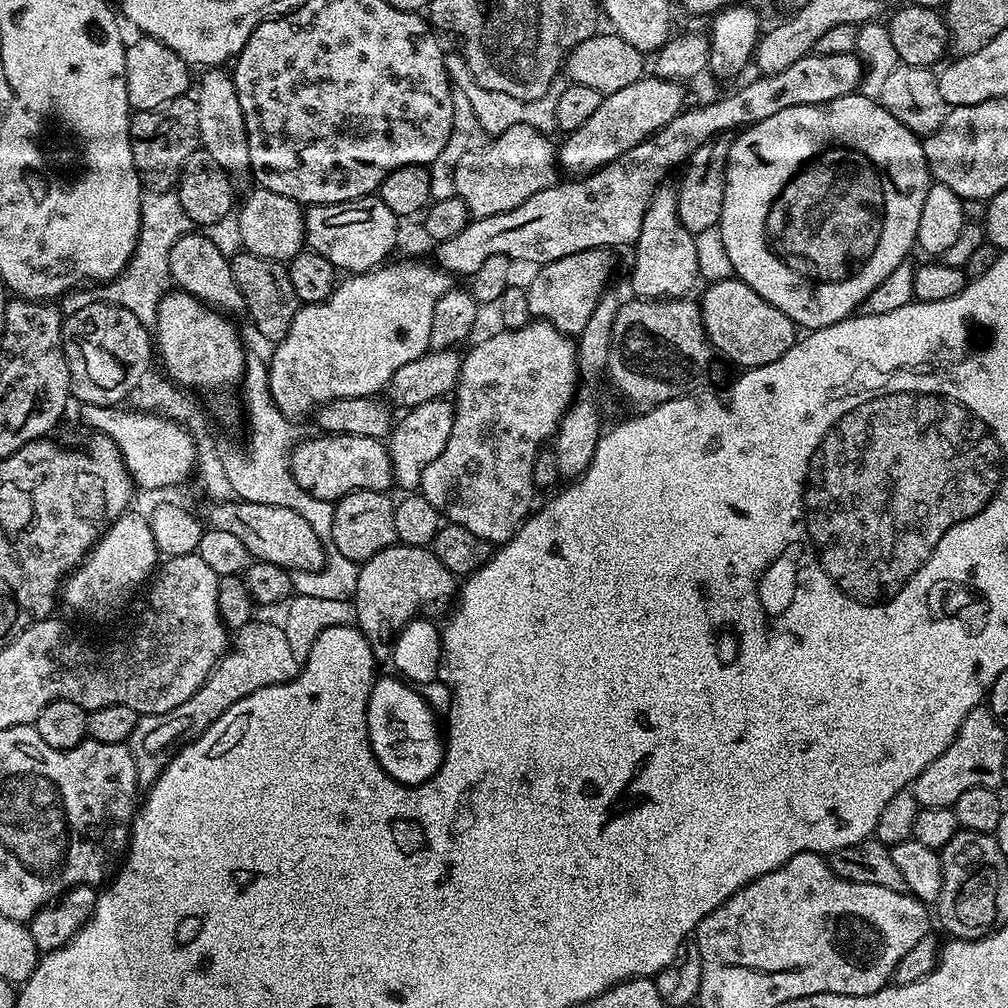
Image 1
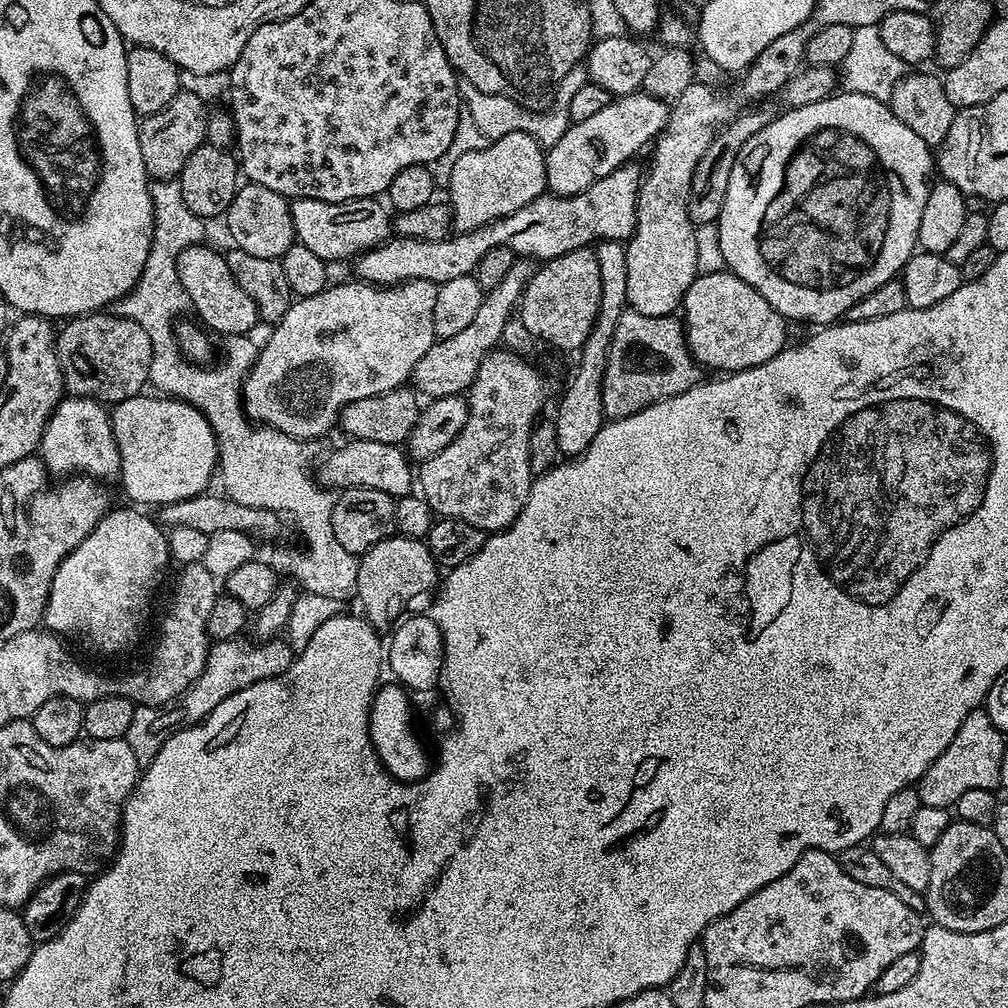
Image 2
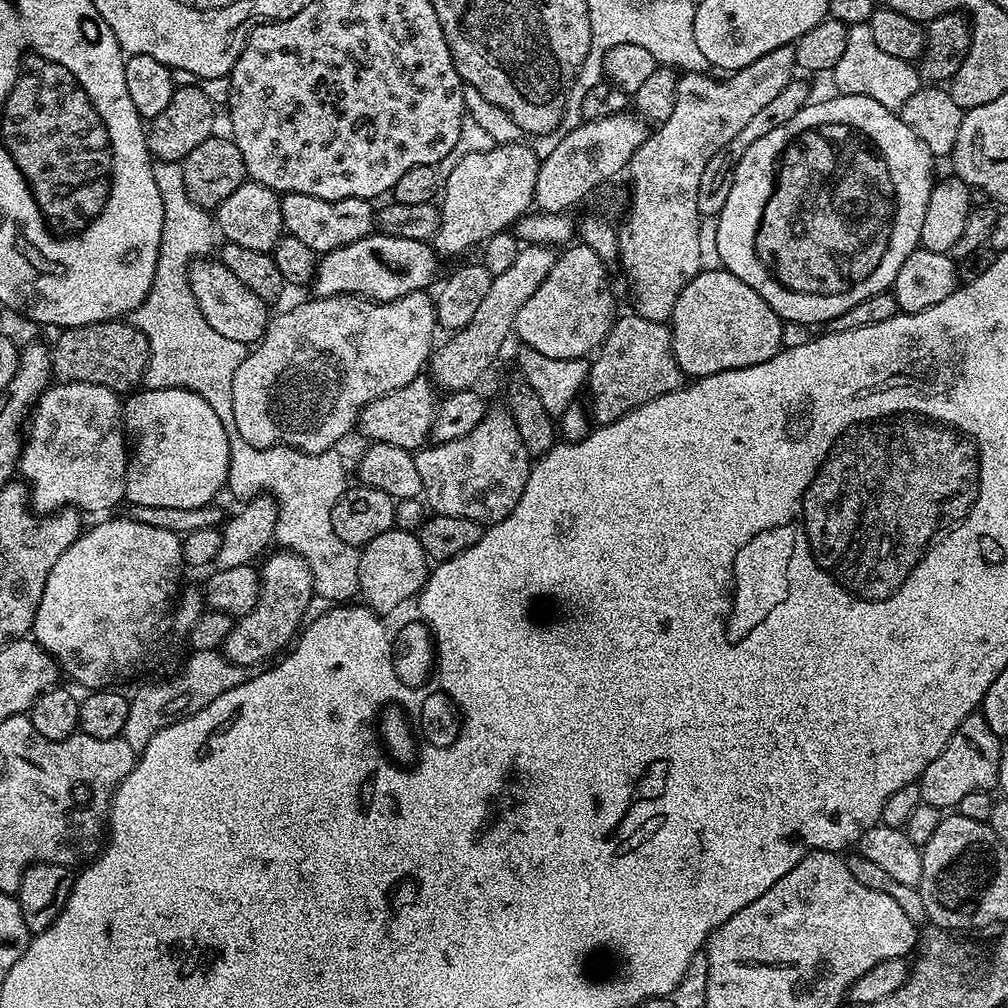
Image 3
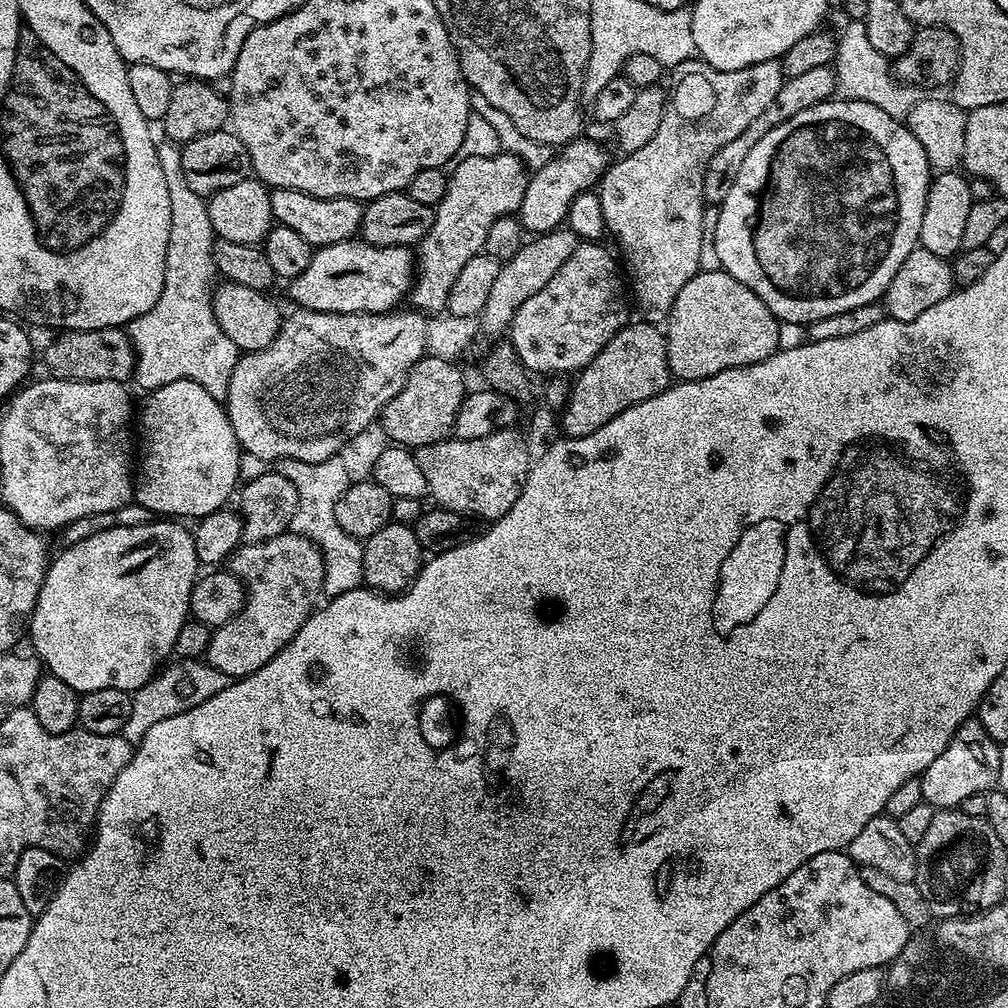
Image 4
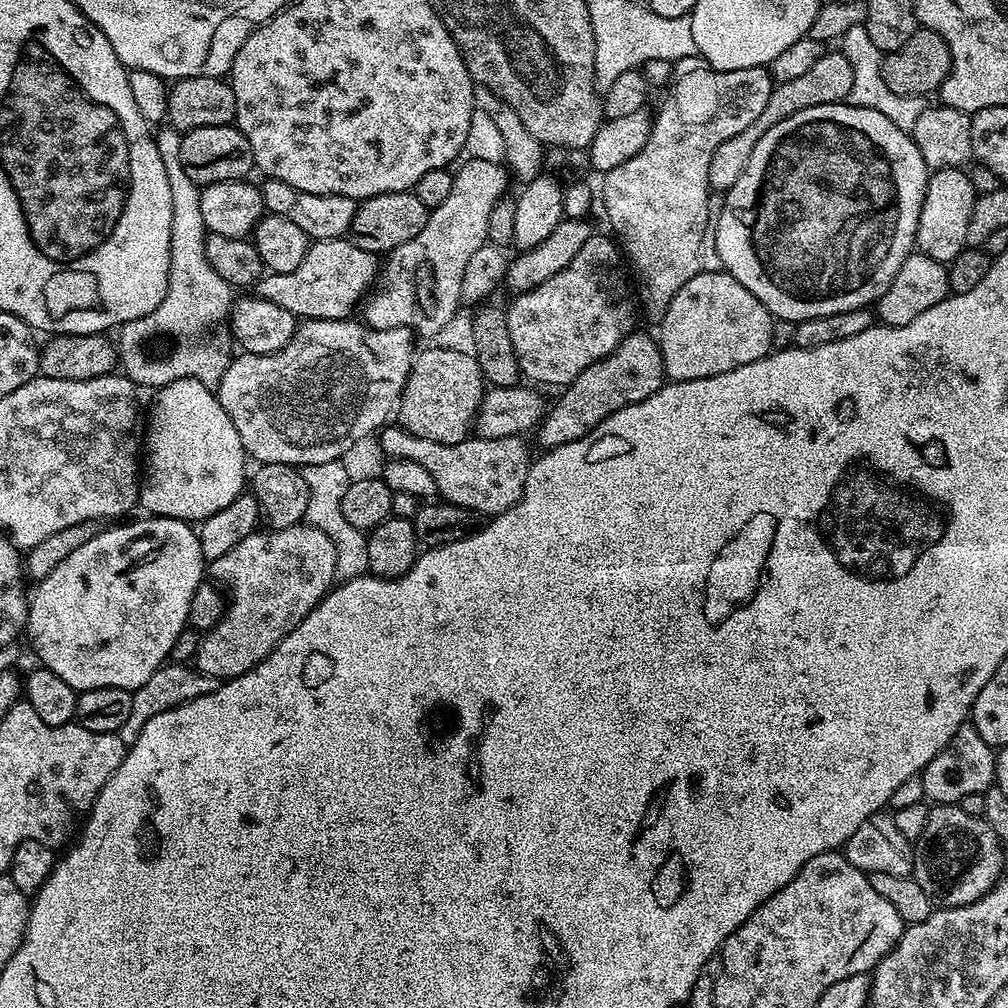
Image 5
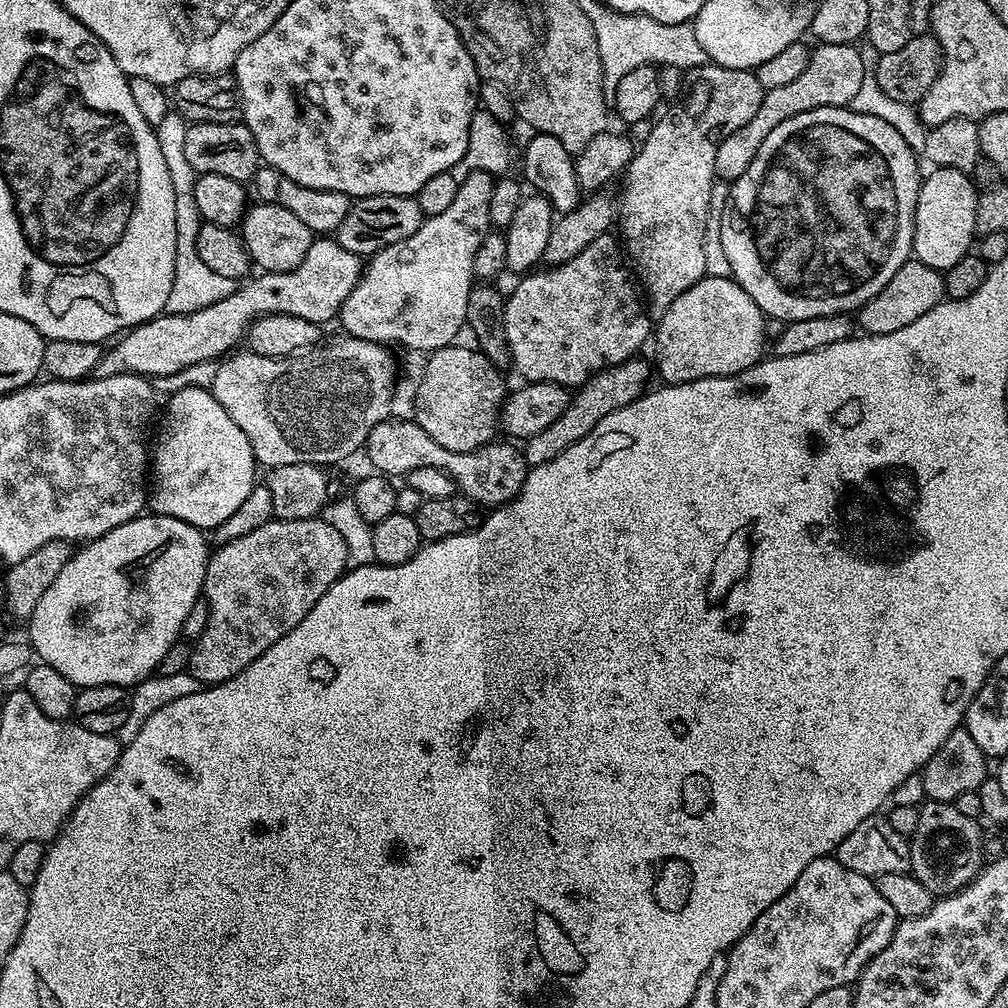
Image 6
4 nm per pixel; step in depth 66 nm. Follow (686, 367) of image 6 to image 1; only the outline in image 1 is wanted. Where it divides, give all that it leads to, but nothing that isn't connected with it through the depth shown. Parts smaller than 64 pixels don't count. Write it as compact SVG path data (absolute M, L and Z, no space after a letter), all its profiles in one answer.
M733 278L708 284L705 289L704 297L699 297L698 303L708 342L719 355L721 352L726 359L741 364L741 369L766 366L796 345L798 325L786 318L782 310L770 306L770 302L746 286L746 282Z

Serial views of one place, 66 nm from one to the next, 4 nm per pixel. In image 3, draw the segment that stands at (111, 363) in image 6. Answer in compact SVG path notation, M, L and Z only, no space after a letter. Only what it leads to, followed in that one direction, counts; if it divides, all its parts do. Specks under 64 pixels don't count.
M373 234L323 253L316 266L311 291L321 296L363 296L373 302L390 302L435 285L438 253L429 241Z

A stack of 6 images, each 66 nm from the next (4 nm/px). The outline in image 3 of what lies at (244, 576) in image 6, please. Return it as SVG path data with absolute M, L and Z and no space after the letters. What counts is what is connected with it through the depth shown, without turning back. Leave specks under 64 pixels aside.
M287 550L274 552L258 568L261 592L257 605L248 614L235 621L222 647L227 660L247 669L253 666L252 664L263 665L268 662L263 660L270 659L275 652L283 653L297 639L306 620L307 604L314 595L310 566L306 566L304 559L296 552Z

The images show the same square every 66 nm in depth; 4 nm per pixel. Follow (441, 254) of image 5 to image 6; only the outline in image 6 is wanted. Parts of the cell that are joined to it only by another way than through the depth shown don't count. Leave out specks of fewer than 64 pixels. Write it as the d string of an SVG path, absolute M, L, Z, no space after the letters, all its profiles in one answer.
M471 172L465 180L460 181L460 189L458 194L454 194L454 202L447 210L442 210L442 214L437 216L429 216L423 222L422 226L418 226L418 230L414 230L414 234L410 234L410 238L402 238L402 242L394 242L394 246L386 246L382 251L375 252L367 261L366 267L363 269L362 275L358 283L354 286L354 290L350 292L350 298L346 298L346 302L340 307L340 315L338 324L341 324L343 331L349 336L357 336L363 340L369 340L375 344L383 344L385 346L397 346L401 344L404 348L413 348L416 352L424 352L423 354L431 354L437 352L440 348L453 343L457 339L456 336L460 332L460 328L465 327L467 318L467 299L470 298L471 290L474 285L474 254L478 254L478 246L482 246L482 242L490 235L490 194L492 193L492 185L494 176L491 172Z

